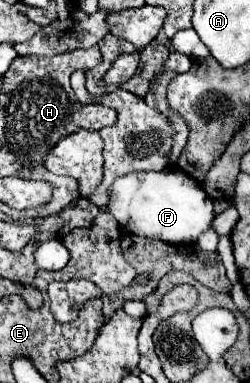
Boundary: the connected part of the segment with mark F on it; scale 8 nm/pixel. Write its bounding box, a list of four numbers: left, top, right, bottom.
[108,167,214,245]

